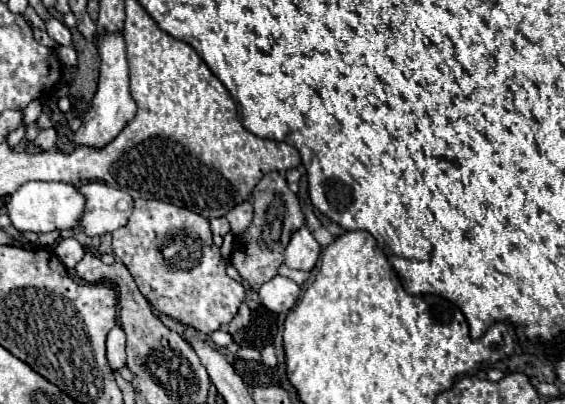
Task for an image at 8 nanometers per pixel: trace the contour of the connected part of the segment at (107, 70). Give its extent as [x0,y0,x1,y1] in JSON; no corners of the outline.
[73,31,137,147]

